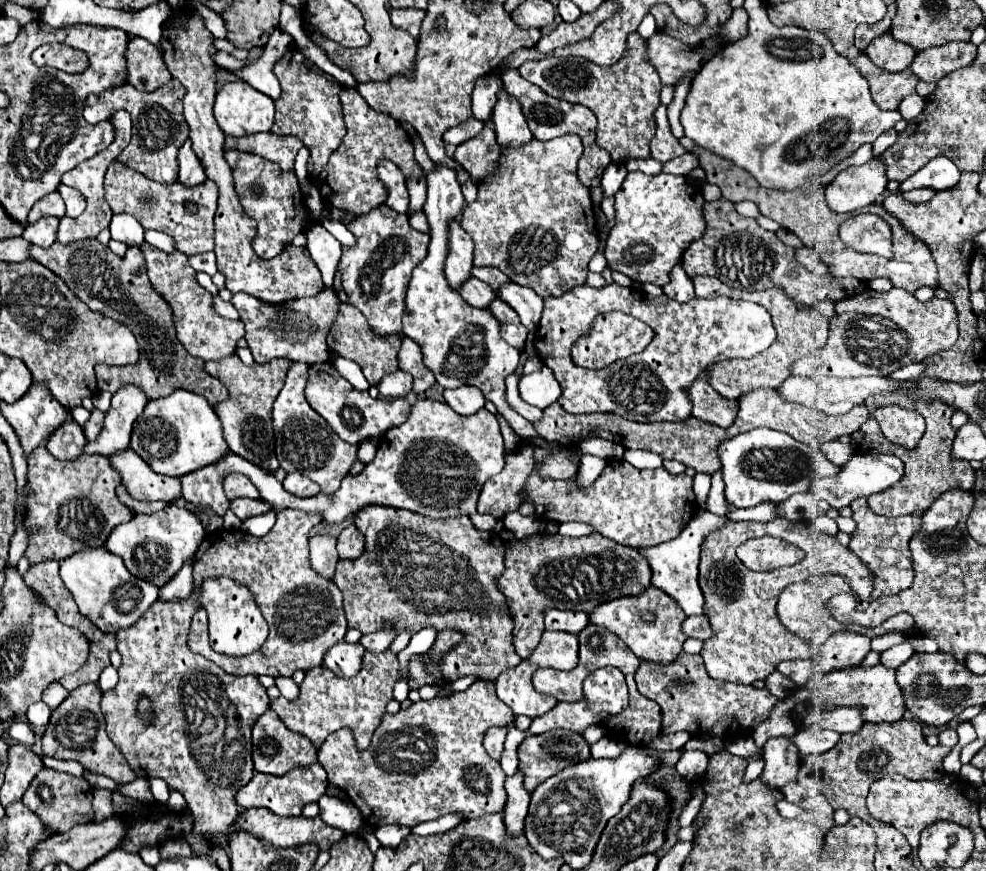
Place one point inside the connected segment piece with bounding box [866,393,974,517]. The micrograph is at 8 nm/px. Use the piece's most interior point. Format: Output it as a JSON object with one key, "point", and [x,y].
{"point":[930,470]}

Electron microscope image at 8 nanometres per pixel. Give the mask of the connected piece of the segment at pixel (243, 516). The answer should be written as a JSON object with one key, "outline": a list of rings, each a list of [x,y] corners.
{"outline":[[[232,499],[230,509],[238,515],[240,521],[246,521],[248,517],[268,513],[272,507],[270,507],[270,503],[266,503],[262,499]]]}

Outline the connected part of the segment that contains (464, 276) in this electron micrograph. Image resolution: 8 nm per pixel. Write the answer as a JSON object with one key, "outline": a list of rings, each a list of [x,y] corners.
{"outline":[[[454,221],[454,225],[450,225],[450,253],[446,259],[446,279],[448,283],[458,289],[462,283],[466,283],[470,279],[470,271],[474,267],[474,255],[472,255],[472,239],[468,233],[464,233],[464,229],[460,227],[458,221]]]}

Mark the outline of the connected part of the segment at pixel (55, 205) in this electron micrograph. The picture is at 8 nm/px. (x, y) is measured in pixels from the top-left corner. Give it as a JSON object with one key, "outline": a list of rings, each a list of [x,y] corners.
{"outline":[[[58,191],[42,197],[42,201],[38,201],[30,215],[28,215],[28,223],[36,223],[40,217],[46,217],[46,215],[54,215],[54,217],[64,217],[66,215],[66,209],[64,209],[64,201],[60,197]]]}

